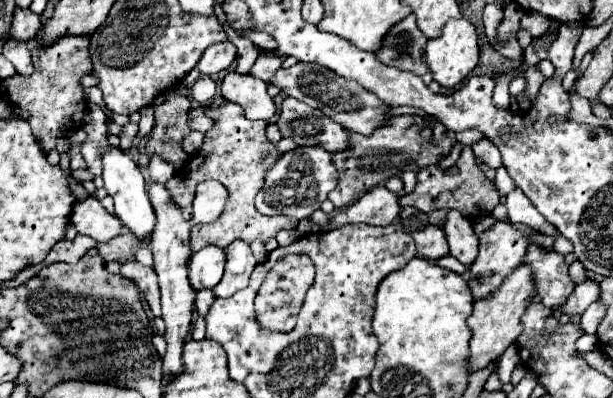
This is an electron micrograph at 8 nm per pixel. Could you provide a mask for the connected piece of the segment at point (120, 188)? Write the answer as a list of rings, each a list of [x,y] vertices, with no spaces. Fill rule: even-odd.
[[[105,148],[103,150],[103,182],[105,182],[105,190],[107,196],[113,198],[113,206],[115,206],[115,216],[135,234],[135,236],[147,236],[153,232],[155,226],[155,214],[153,214],[153,206],[147,198],[147,190],[145,190],[145,180],[143,174],[139,170],[139,166],[119,148]]]

